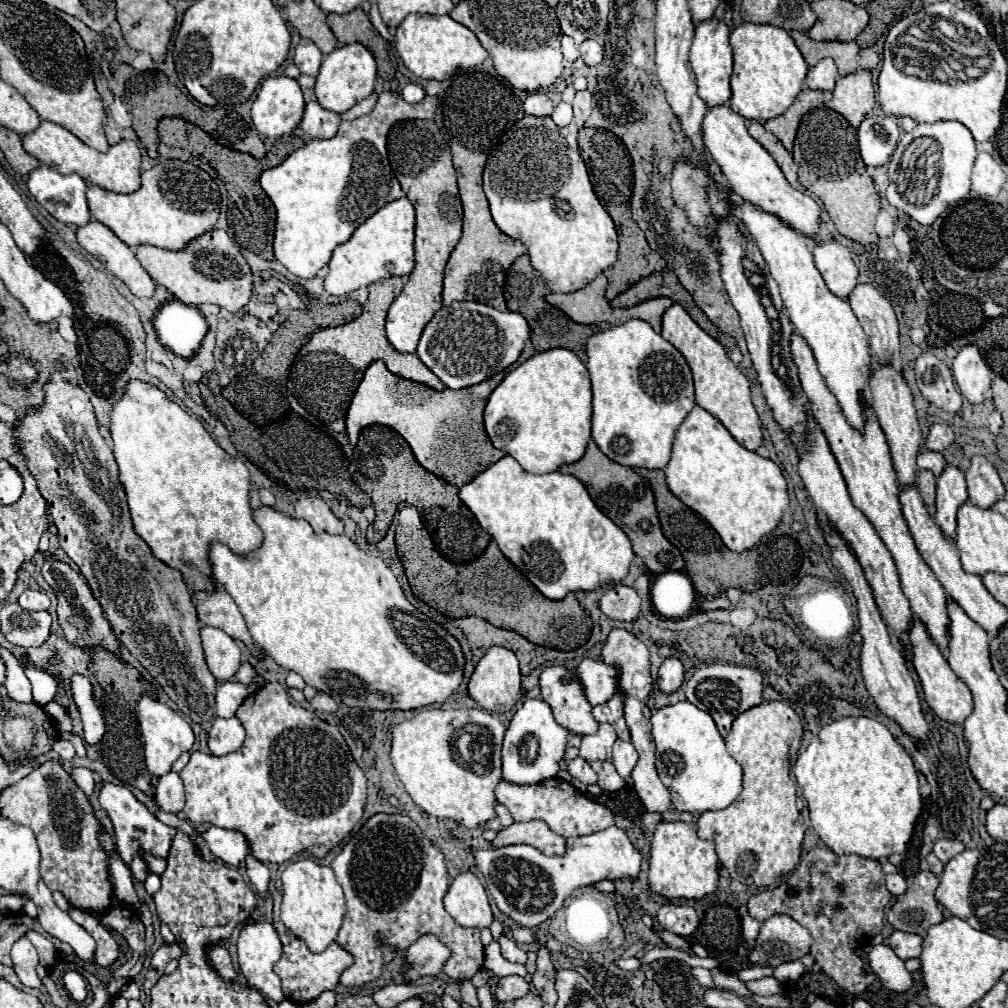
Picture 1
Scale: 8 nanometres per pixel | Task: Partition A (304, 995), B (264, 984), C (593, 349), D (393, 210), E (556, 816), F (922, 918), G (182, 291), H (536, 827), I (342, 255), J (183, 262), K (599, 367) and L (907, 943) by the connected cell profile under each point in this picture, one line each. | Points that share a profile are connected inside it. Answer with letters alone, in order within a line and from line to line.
A
B
C K
D I
E
F
G J
H
L

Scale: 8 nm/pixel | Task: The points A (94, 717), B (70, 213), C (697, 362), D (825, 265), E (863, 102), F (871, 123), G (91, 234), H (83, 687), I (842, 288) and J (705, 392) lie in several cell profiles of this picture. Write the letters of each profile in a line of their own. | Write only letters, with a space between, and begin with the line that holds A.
A H
B
C J
D I
E
F
G

